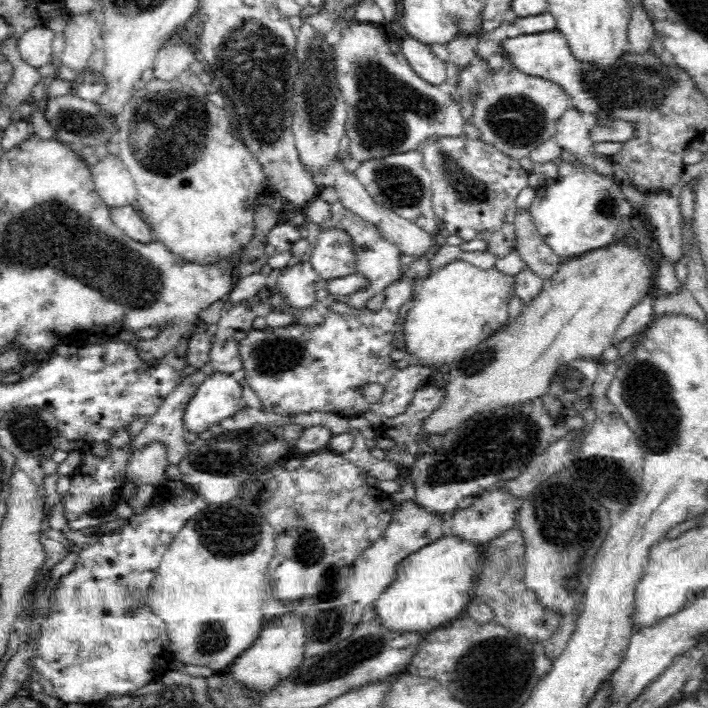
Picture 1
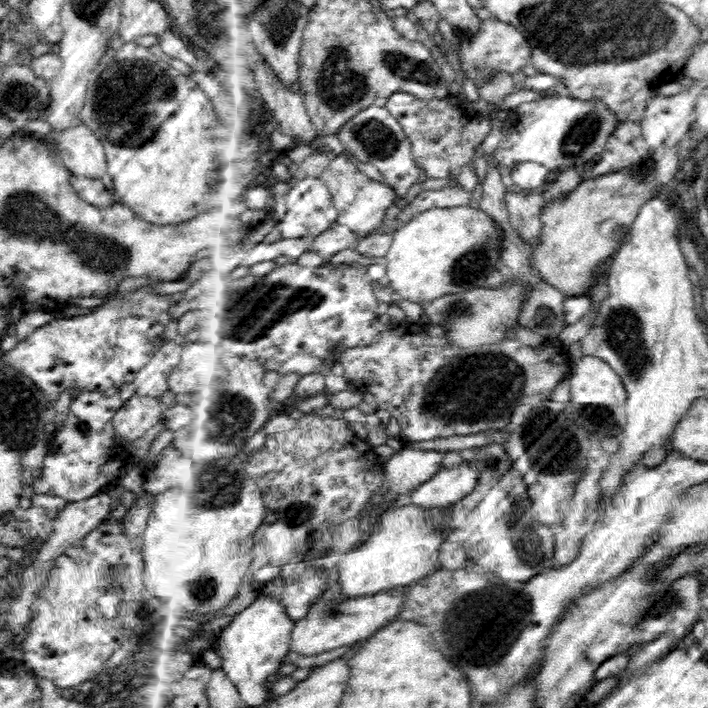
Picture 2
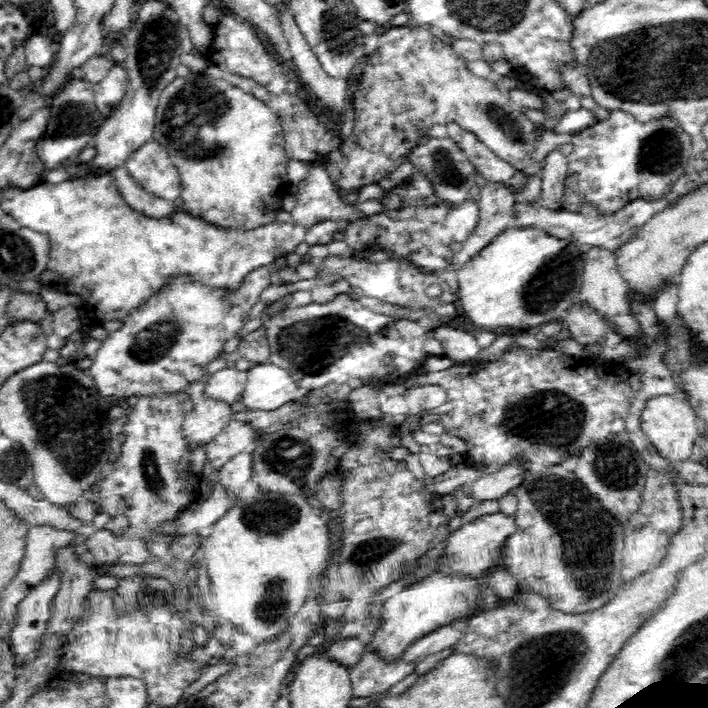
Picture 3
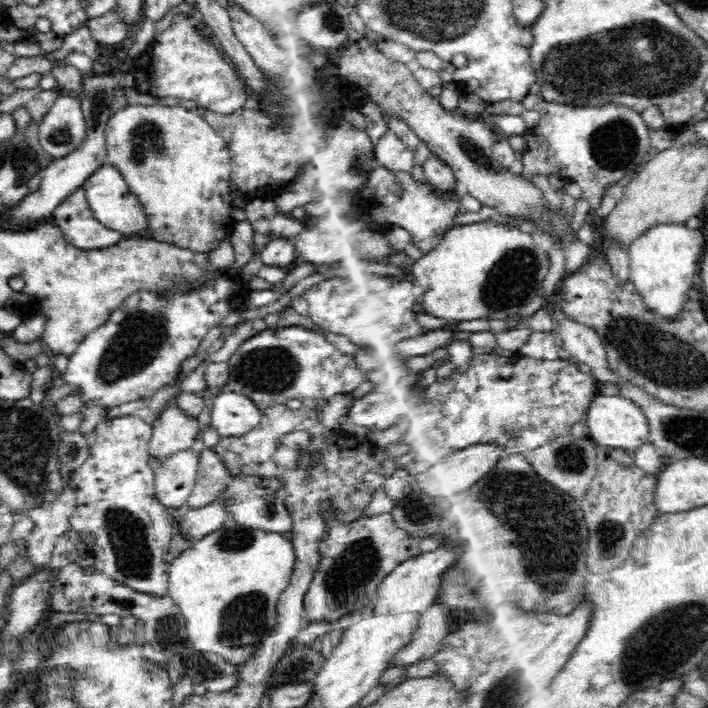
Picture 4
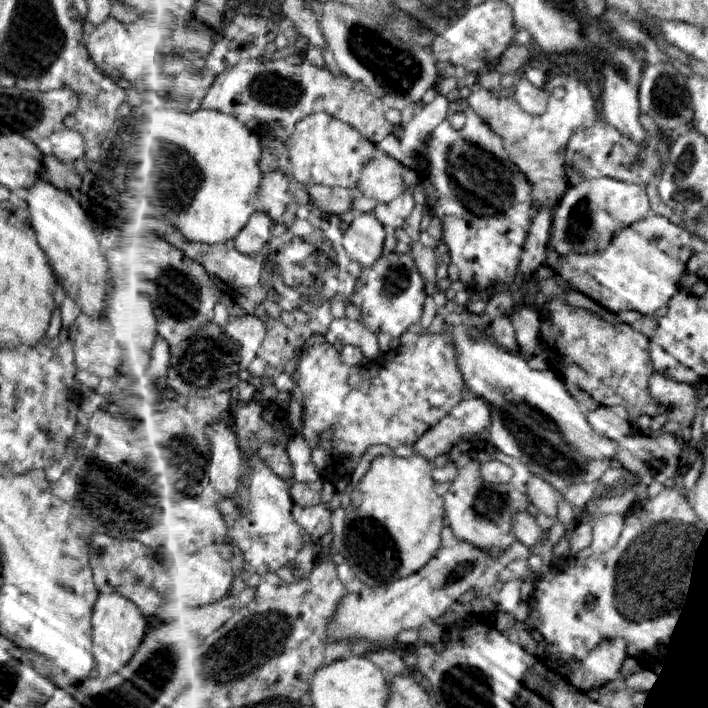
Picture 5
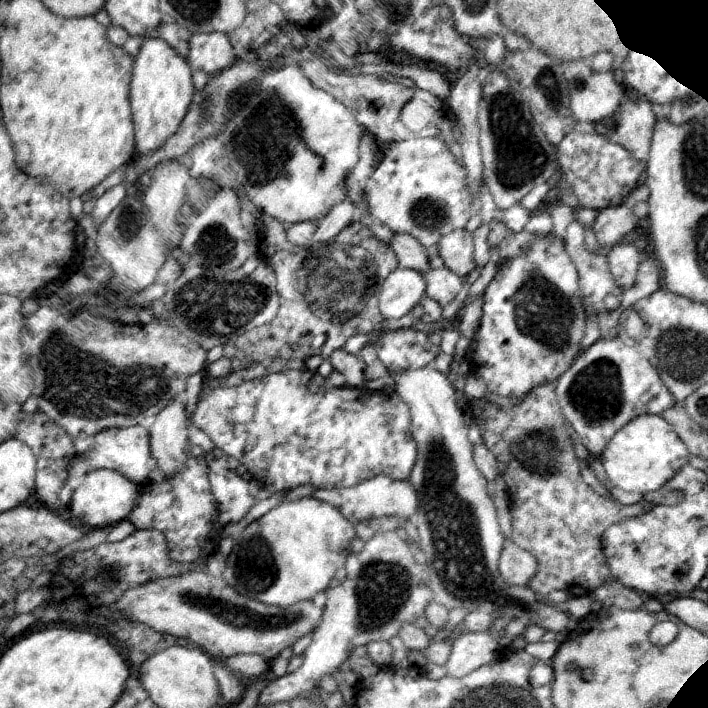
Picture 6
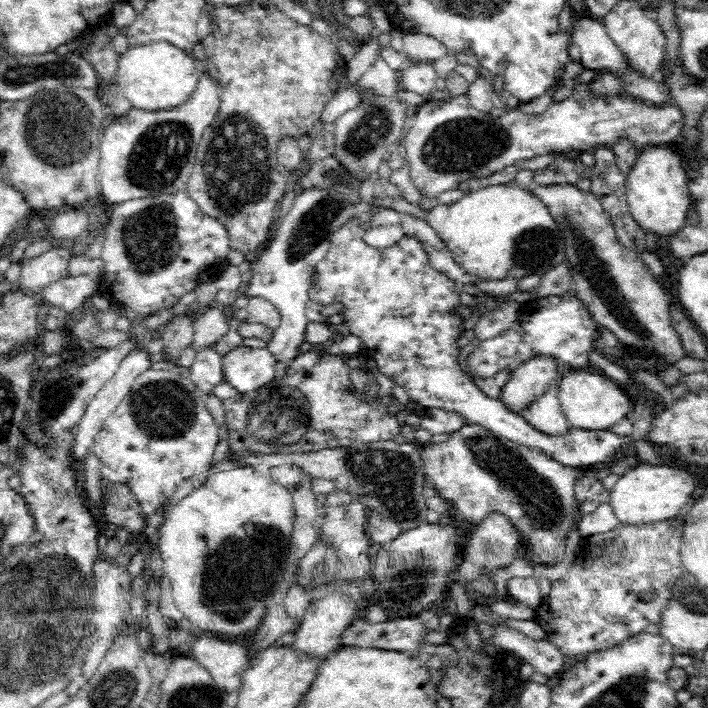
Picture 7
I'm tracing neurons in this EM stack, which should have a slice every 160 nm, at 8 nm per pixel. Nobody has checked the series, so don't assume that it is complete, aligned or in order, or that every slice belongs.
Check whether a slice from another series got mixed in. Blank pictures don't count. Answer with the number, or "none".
none

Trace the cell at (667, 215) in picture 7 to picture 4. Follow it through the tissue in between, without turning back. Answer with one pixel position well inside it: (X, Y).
(663, 261)

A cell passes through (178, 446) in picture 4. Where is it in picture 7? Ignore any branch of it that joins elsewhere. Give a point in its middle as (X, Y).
(178, 335)

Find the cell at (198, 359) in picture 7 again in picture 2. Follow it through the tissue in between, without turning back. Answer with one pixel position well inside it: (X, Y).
(71, 642)

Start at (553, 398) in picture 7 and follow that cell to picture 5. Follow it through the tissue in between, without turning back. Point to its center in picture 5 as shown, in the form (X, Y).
(194, 523)

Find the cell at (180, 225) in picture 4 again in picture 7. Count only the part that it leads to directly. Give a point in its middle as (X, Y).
(156, 77)

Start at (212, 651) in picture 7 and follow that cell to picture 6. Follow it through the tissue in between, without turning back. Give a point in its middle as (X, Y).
(212, 52)

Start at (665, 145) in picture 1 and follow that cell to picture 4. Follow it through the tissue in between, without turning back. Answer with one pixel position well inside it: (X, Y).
(596, 29)

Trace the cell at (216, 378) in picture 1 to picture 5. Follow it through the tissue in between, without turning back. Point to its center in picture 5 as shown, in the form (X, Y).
(363, 240)

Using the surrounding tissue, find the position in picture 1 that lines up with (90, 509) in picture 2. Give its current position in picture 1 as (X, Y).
(108, 530)

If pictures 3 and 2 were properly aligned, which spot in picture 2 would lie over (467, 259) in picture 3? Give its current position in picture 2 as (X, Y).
(405, 221)

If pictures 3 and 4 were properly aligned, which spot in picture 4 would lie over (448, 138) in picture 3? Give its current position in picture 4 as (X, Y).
(392, 149)

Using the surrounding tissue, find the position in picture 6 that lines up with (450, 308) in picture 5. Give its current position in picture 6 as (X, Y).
(444, 385)

